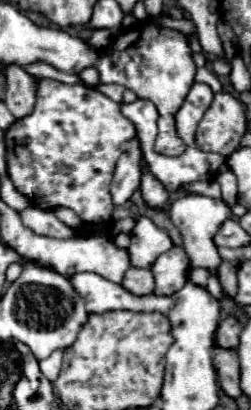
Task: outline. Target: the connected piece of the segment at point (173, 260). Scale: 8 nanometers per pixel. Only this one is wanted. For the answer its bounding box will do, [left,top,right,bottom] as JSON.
[150,247,190,295]

